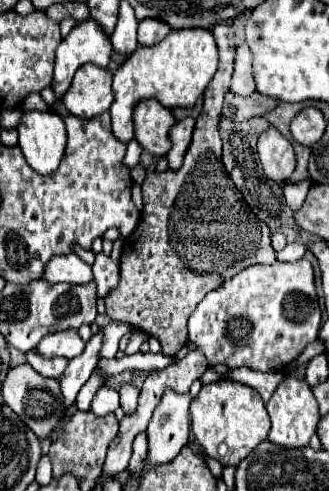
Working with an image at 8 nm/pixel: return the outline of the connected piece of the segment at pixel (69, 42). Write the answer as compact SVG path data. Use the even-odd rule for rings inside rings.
M94 20L80 22L56 48L56 64L54 64L54 80L52 90L60 100L64 92L70 88L74 72L82 64L108 66L112 56L110 38L94 24Z

